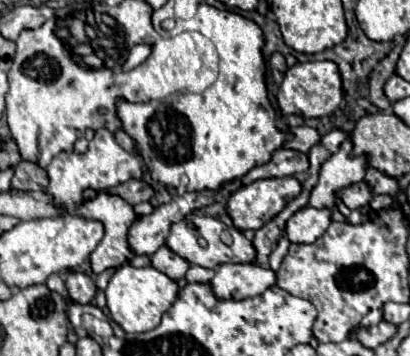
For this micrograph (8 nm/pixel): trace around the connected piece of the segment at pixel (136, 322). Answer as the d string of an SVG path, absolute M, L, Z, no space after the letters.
M131 264L117 268L115 274L109 278L109 286L105 290L111 320L117 322L125 332L149 332L159 326L163 312L169 310L169 306L177 300L177 294L177 282L163 272L155 270L153 266L135 268Z

